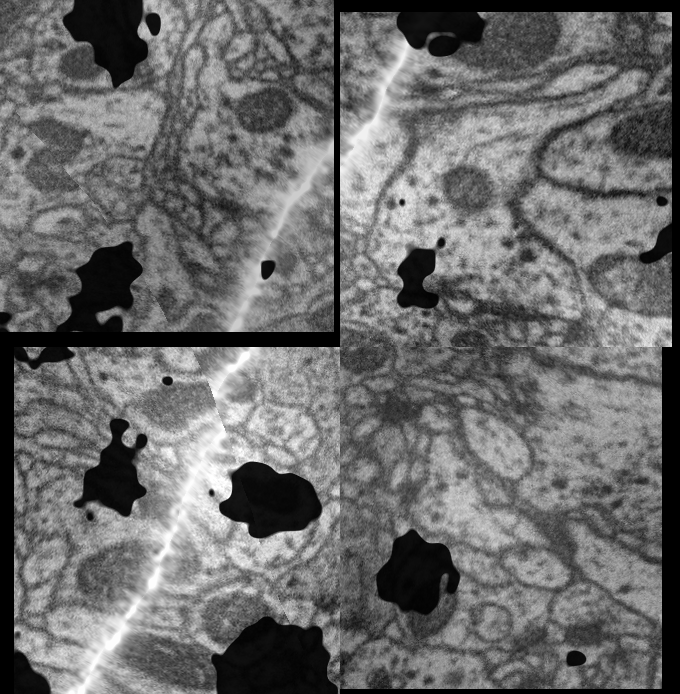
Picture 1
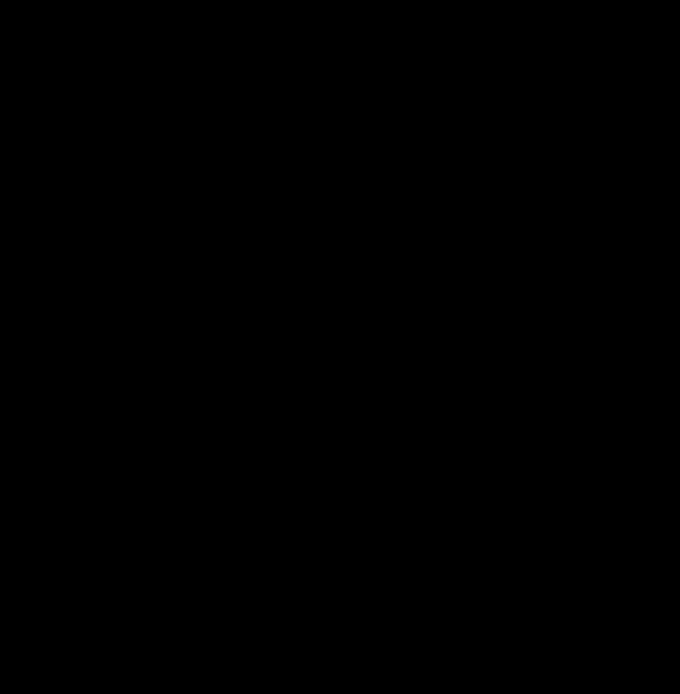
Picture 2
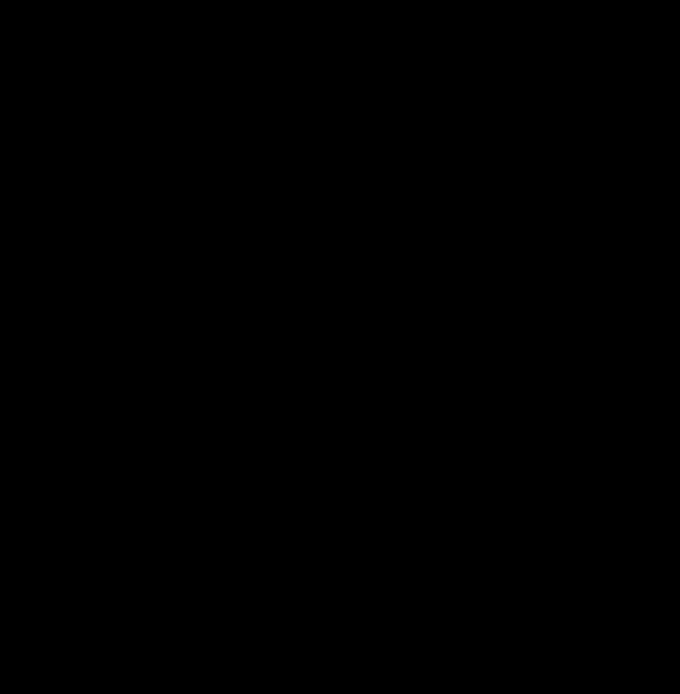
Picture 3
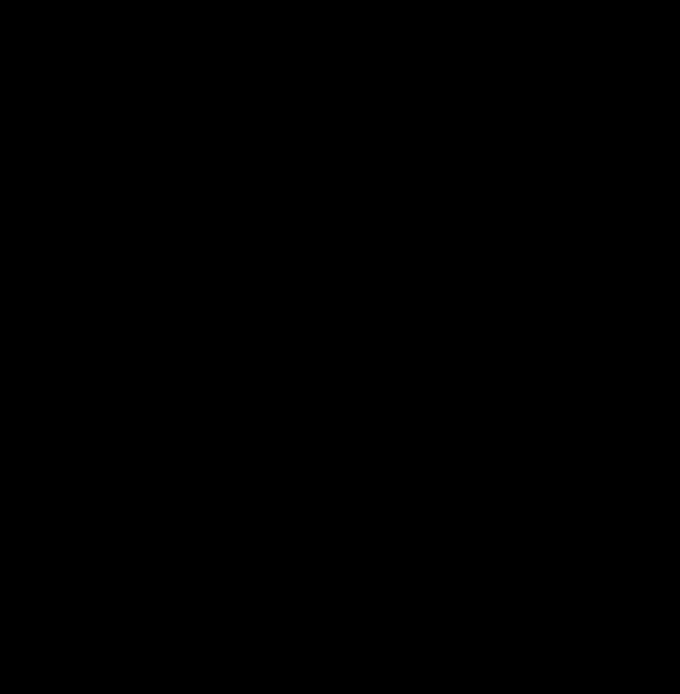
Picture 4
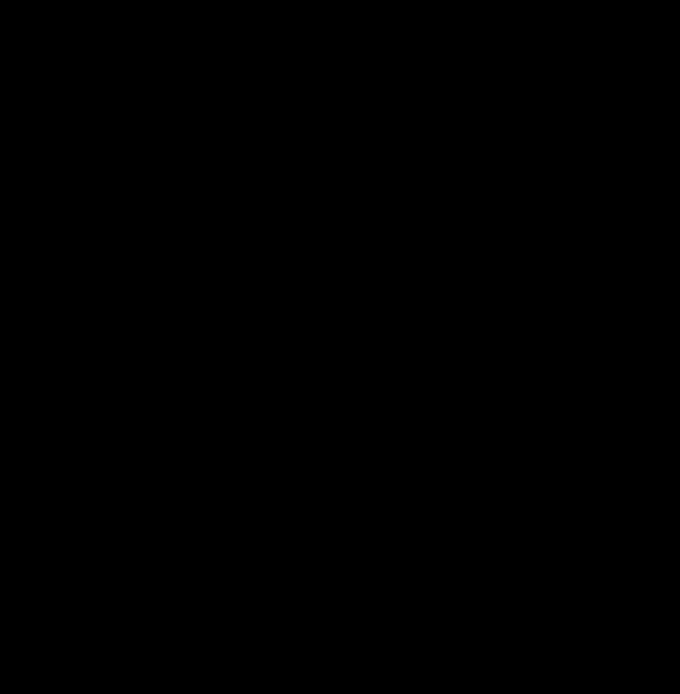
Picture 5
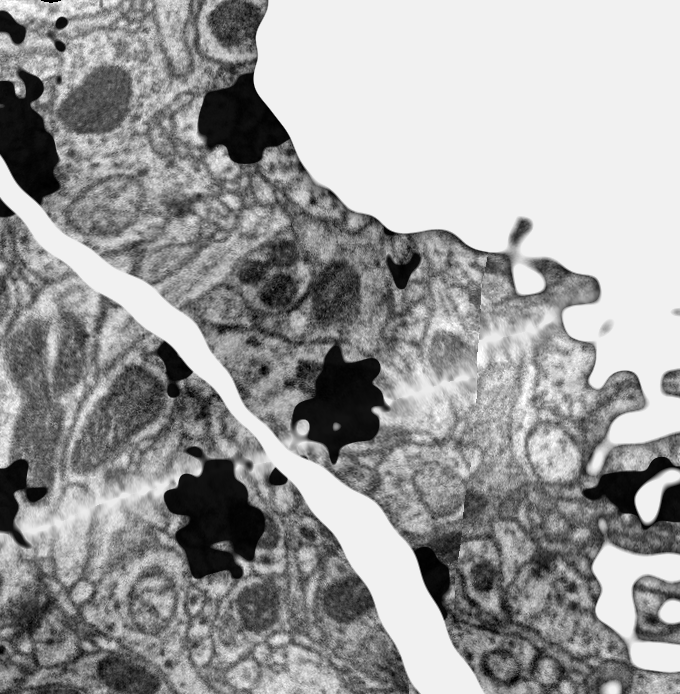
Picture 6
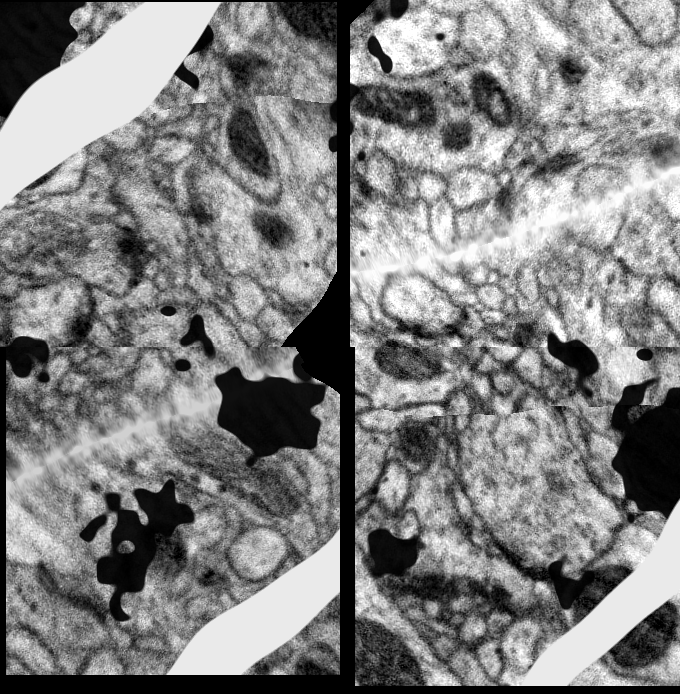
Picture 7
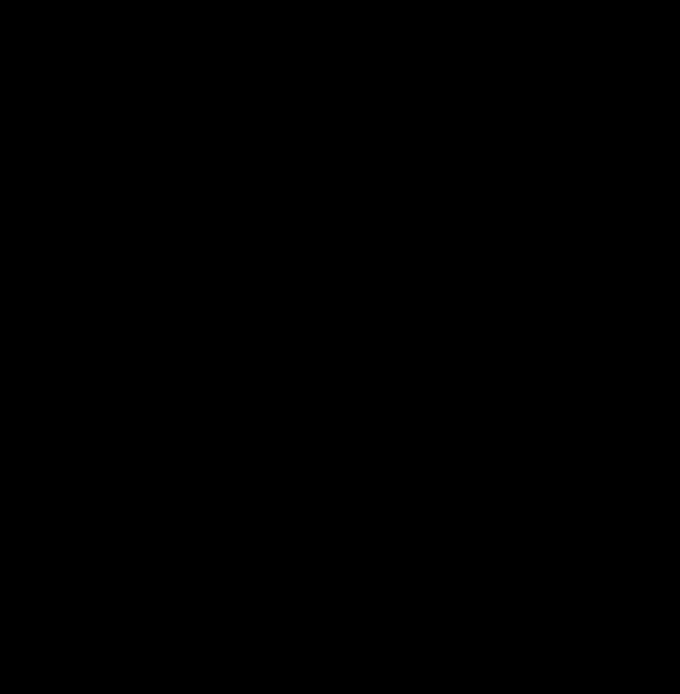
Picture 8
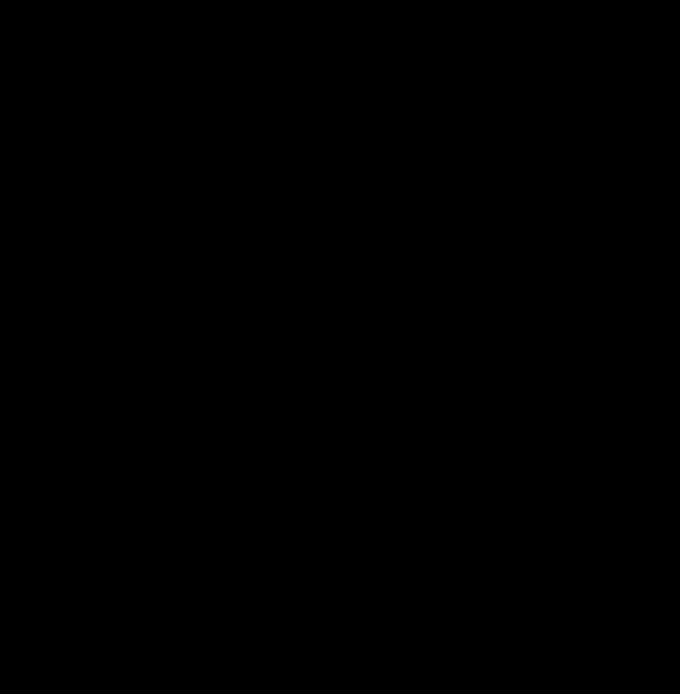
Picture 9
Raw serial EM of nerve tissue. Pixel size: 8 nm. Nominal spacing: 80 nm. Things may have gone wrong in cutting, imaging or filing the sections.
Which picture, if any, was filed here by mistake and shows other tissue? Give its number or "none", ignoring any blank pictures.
7

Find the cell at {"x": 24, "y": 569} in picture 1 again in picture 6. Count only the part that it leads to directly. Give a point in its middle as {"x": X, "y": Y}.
{"x": 71, "y": 551}

